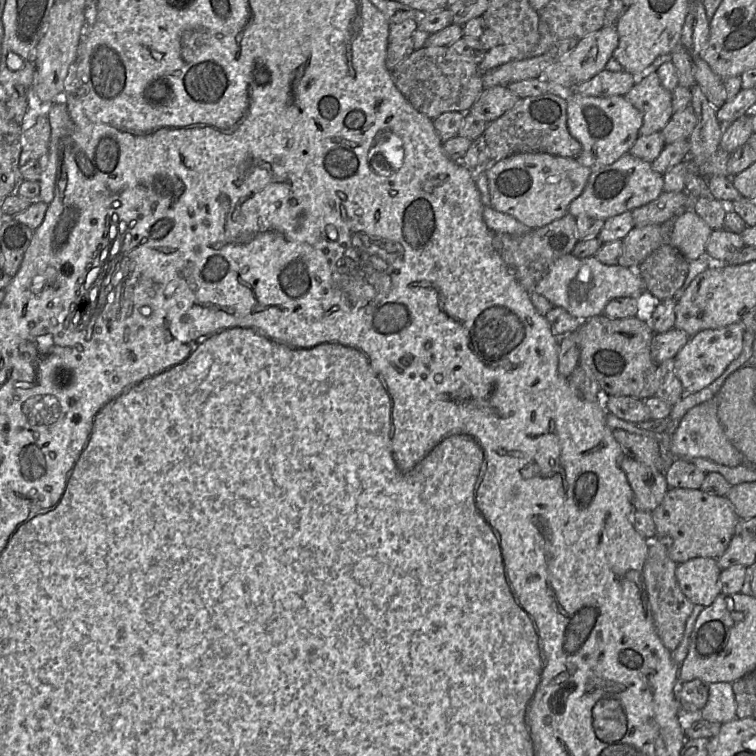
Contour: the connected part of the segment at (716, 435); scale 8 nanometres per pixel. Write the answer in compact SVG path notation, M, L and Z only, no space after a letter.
M711 399L691 408L681 419L672 435L670 453L676 459L705 458L717 464L735 467L747 464L744 456L727 438L717 415L717 403Z

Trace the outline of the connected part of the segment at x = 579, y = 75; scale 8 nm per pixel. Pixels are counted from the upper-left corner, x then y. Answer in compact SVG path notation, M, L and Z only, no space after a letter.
M604 26L580 39L569 56L551 63L538 79L574 88L604 70L617 46L617 27Z

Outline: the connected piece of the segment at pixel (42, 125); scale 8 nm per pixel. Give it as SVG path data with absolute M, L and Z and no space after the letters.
M42 113L31 128L22 131L19 165L47 156L50 137L51 126L45 113Z

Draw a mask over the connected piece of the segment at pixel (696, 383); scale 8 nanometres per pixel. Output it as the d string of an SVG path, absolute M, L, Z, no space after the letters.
M737 322L718 329L705 329L690 337L674 358L675 370L685 393L696 393L720 377L741 354L743 335L744 327Z

